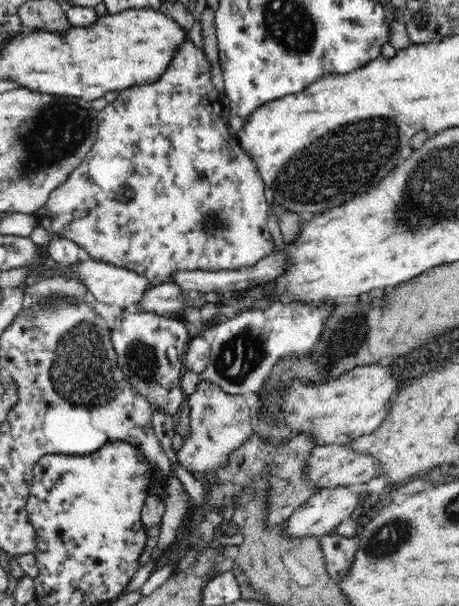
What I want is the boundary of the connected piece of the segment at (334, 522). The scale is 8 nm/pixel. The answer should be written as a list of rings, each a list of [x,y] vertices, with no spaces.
[[[340,486],[332,490],[321,490],[310,496],[282,524],[284,537],[320,538],[334,532],[343,521],[349,519],[358,506],[361,494],[366,493],[362,487],[356,492],[348,490],[349,487]]]

